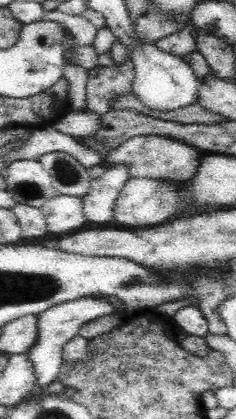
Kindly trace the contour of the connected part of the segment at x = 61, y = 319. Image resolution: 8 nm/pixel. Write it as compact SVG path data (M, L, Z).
M93 297L73 299L66 303L58 304L46 309L37 315L38 337L33 346L27 351L27 358L31 361L31 366L35 375L35 385L33 389L44 389L50 383L58 380L60 367L63 363L63 347L78 334L78 331L89 321L98 319L103 315L118 312L120 309L104 301Z

